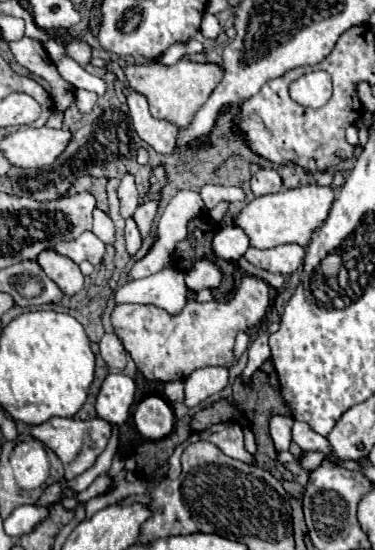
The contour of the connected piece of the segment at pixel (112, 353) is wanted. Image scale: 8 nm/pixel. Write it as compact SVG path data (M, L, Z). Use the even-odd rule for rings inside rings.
M104 334L100 340L100 356L108 364L108 368L122 372L126 368L126 352L116 334Z

